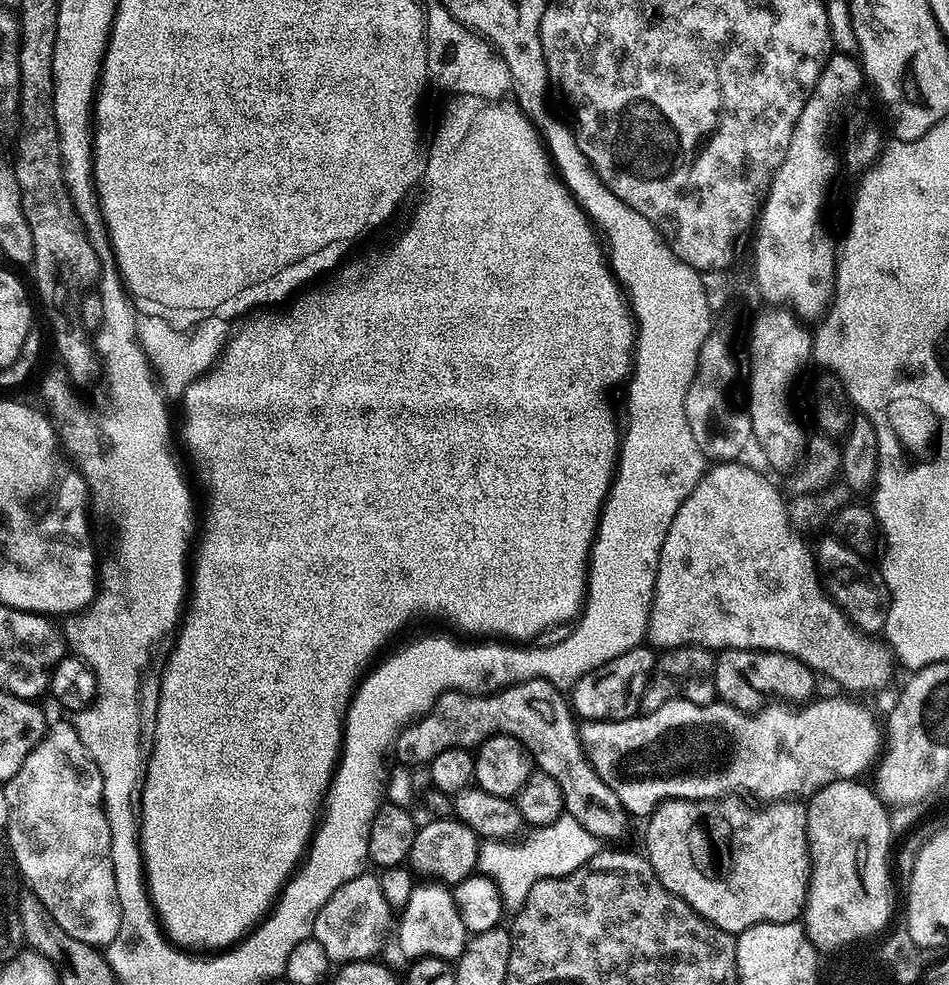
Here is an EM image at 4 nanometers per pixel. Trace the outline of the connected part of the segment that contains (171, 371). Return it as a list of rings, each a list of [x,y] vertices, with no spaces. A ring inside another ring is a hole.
[[[139,313],[136,317],[136,340],[169,401],[183,399],[189,385],[215,364],[229,335],[229,321],[217,316],[203,319],[188,328],[179,328],[158,315]]]

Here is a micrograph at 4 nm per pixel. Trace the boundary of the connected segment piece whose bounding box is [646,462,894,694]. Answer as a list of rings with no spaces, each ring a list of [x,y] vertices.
[[[744,462],[713,463],[701,476],[698,486],[694,486],[694,490],[684,499],[682,506],[678,506],[678,514],[674,514],[674,522],[670,522],[670,530],[666,534],[666,542],[662,542],[662,550],[658,558],[658,570],[652,591],[652,605],[648,615],[647,643],[660,650],[695,646],[709,650],[750,648],[757,652],[781,652],[787,656],[798,658],[806,667],[812,669],[813,673],[837,680],[845,688],[845,690],[843,689],[845,693],[874,692],[878,688],[884,687],[892,676],[894,658],[891,651],[879,639],[861,632],[844,615],[842,609],[828,595],[821,577],[818,575],[818,565],[814,559],[813,549],[811,547],[808,549],[799,540],[801,537],[798,535],[797,529],[793,528],[789,522],[785,497],[780,497],[779,490],[758,469],[740,463]]]

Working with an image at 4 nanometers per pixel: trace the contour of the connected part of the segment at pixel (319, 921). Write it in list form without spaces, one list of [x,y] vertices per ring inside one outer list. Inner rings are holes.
[[[366,870],[330,894],[330,902],[326,902],[326,906],[318,910],[318,918],[314,918],[312,938],[326,950],[326,957],[333,965],[370,960],[377,955],[380,939],[388,928],[388,915],[390,909],[386,896],[382,894],[380,877],[376,874],[371,876],[371,871]]]

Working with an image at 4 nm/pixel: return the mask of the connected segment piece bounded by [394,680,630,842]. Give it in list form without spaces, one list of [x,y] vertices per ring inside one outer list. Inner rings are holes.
[[[527,680],[521,684],[511,684],[509,688],[502,688],[491,694],[444,692],[425,716],[409,724],[397,736],[394,756],[401,765],[429,765],[434,758],[438,758],[438,754],[442,754],[442,750],[451,748],[475,750],[491,736],[499,735],[513,736],[518,738],[518,742],[522,742],[524,749],[532,755],[533,765],[539,771],[550,774],[550,778],[554,778],[554,782],[562,786],[565,813],[574,817],[586,830],[590,830],[590,834],[594,834],[597,841],[620,840],[627,834],[629,812],[622,806],[622,802],[618,802],[618,794],[614,794],[614,790],[610,790],[610,786],[606,786],[606,782],[602,782],[590,766],[584,747],[580,745],[578,724],[565,693],[545,680]]]

